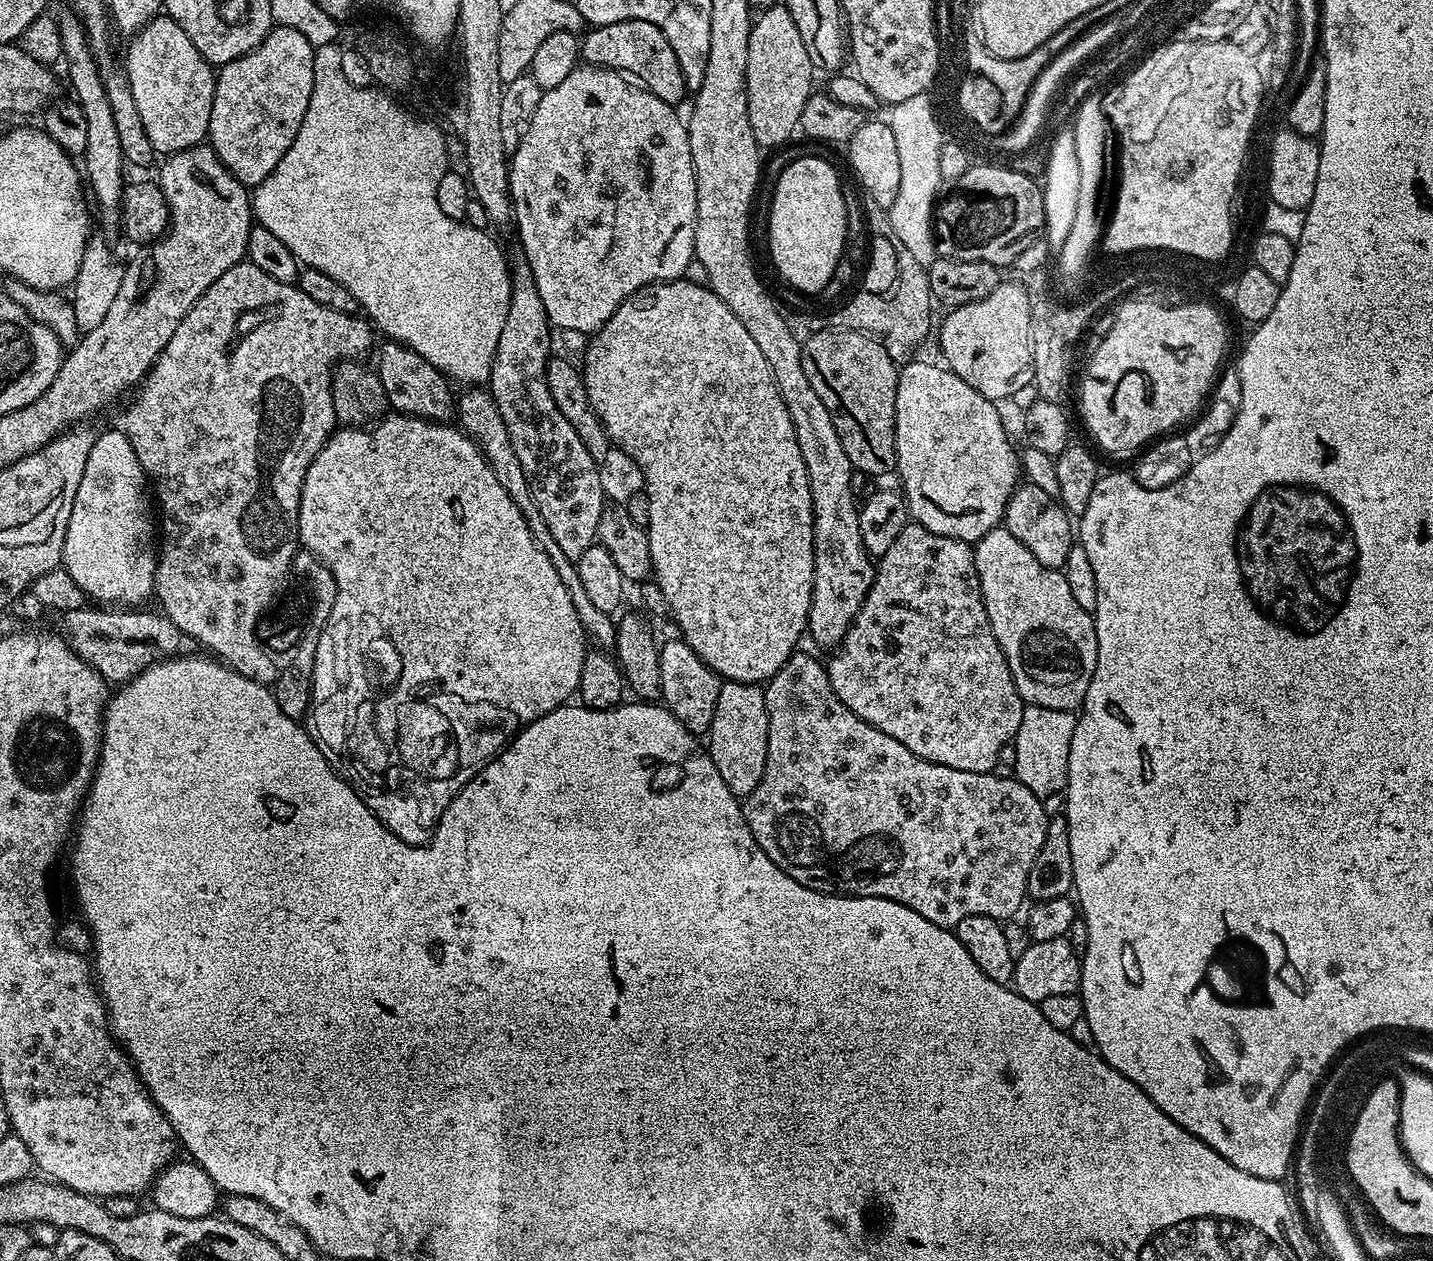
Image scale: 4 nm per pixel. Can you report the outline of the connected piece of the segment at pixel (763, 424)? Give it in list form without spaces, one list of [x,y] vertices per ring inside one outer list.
[[[683,278],[658,282],[655,284],[654,293],[645,293],[645,297],[640,298],[638,301],[633,299],[625,301],[618,311],[589,340],[592,341],[589,342],[588,349],[584,352],[584,364],[582,363],[582,375],[584,385],[586,386],[586,394],[590,398],[590,406],[594,406],[594,410],[606,430],[609,441],[631,455],[644,475],[643,491],[649,496],[649,524],[646,527],[646,531],[648,533],[648,541],[650,542],[652,576],[654,577],[655,584],[659,586],[662,592],[662,597],[668,603],[670,620],[673,620],[680,627],[679,635],[690,646],[690,650],[694,650],[694,654],[698,654],[698,658],[702,658],[702,662],[706,662],[706,666],[710,666],[710,670],[714,670],[717,676],[724,680],[733,680],[743,684],[763,685],[791,658],[792,653],[797,651],[799,644],[796,643],[799,642],[800,635],[805,635],[808,626],[808,611],[812,605],[812,593],[809,586],[814,582],[814,526],[808,528],[808,515],[812,513],[812,499],[810,498],[810,486],[808,485],[808,475],[806,474],[806,462],[802,462],[802,450],[798,450],[798,442],[794,434],[794,426],[790,422],[790,414],[778,394],[776,384],[772,381],[770,366],[762,354],[762,350],[758,350],[758,344],[754,342],[754,338],[750,338],[750,333],[746,330],[746,326],[742,326],[742,322],[738,322],[738,318],[718,299],[716,293],[711,288],[704,284],[690,284]]]

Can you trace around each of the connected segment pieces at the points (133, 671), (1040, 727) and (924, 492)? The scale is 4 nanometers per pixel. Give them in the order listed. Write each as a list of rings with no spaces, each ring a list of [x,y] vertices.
[[[85,606],[61,615],[65,637],[72,649],[110,684],[127,683],[159,659],[191,655],[196,642],[178,630],[168,616],[144,610],[111,610]]]
[[[1025,705],[1022,722],[1013,740],[1016,748],[1015,779],[1022,782],[1031,793],[1040,799],[1061,793],[1067,787],[1069,746],[1076,716],[1072,712],[1052,710],[1050,707]]]
[[[912,358],[899,369],[898,386],[896,387],[896,470],[895,475],[900,476],[899,487],[902,489],[905,504],[908,505],[909,517],[915,523],[926,526],[934,534],[949,536],[955,540],[967,540],[975,542],[983,538],[987,532],[1001,527],[1004,511],[1008,505],[1008,500],[1012,497],[1012,492],[1017,488],[1022,480],[1021,457],[1018,455],[1018,448],[1008,441],[1008,432],[1004,429],[1004,420],[1000,417],[1000,412],[993,401],[988,400],[974,386],[962,382],[958,374],[954,374],[952,369],[941,366],[936,362],[929,362],[927,359],[916,360]]]

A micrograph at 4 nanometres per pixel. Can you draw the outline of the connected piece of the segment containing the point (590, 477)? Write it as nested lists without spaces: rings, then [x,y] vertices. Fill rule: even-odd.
[[[522,254],[517,255],[512,272],[512,293],[510,294],[510,310],[506,318],[506,326],[502,326],[502,338],[498,338],[498,350],[492,363],[490,391],[498,406],[498,414],[502,414],[502,422],[506,422],[506,431],[510,433],[510,442],[514,442],[514,451],[518,454],[518,462],[522,462],[522,470],[526,474],[526,482],[530,486],[530,494],[538,506],[538,514],[544,518],[550,534],[558,543],[562,553],[575,562],[595,543],[598,522],[606,507],[606,497],[599,481],[598,462],[590,458],[586,446],[582,446],[582,438],[574,434],[574,426],[562,418],[562,410],[554,406],[554,398],[548,385],[548,362],[552,348],[546,306],[542,306],[542,298],[538,294],[538,286],[534,282],[534,274],[530,270],[530,262]]]

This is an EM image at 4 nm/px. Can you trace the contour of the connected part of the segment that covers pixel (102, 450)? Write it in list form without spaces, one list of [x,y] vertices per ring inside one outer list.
[[[122,430],[116,432],[100,432],[97,435],[94,446],[86,458],[86,470],[82,470],[82,482],[78,482],[78,494],[74,494],[74,506],[70,510],[70,522],[66,526],[66,538],[64,539],[64,558],[62,567],[68,571],[70,578],[84,591],[89,601],[101,600],[104,606],[140,606],[147,596],[151,597],[154,592],[154,578],[156,577],[156,561],[158,559],[158,548],[154,543],[154,512],[148,509],[150,496],[144,493],[146,488],[146,477],[142,466],[138,462],[138,454],[134,454],[134,446],[130,446],[130,438]]]

